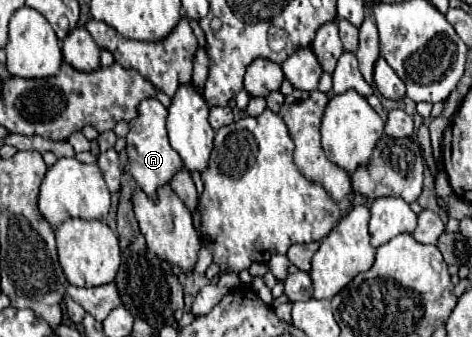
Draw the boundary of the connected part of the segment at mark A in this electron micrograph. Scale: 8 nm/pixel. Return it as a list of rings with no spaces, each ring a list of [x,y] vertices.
[[[143,99],[137,117],[129,121],[129,133],[127,133],[127,155],[129,155],[129,171],[137,185],[151,197],[155,197],[155,189],[159,185],[165,185],[171,181],[171,175],[179,167],[183,167],[183,161],[179,159],[179,153],[169,145],[167,139],[167,109],[157,99]]]

